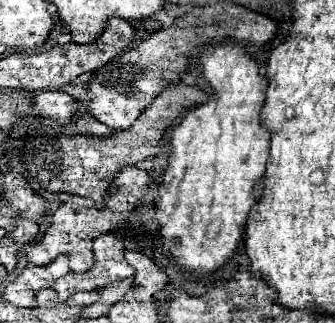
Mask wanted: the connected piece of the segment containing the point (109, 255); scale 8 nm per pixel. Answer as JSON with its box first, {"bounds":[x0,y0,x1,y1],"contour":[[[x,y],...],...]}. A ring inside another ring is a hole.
{"bounds":[52,233,132,301],"contour":[[[112,233],[98,235],[92,241],[94,265],[86,273],[68,273],[52,283],[58,301],[66,301],[68,295],[78,291],[96,291],[102,285],[132,277],[132,267],[124,261],[124,245]]]}

